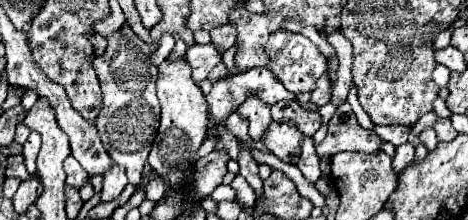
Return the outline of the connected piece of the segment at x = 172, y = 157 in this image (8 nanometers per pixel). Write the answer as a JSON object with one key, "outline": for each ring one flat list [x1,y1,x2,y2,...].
{"outline":[[169,57,159,65,159,81,157,81,157,97,161,103,161,125,155,137,155,143,151,147,149,153,149,165,163,177,169,177,169,187,171,189,179,189,179,187,189,187,187,179,193,171,193,165,189,163,191,157,197,153,197,149,201,147,203,139,205,139,205,131,207,131,207,101,205,95,201,93,199,85,195,81,191,81,191,69,187,69,187,61,175,59,171,61]]}

